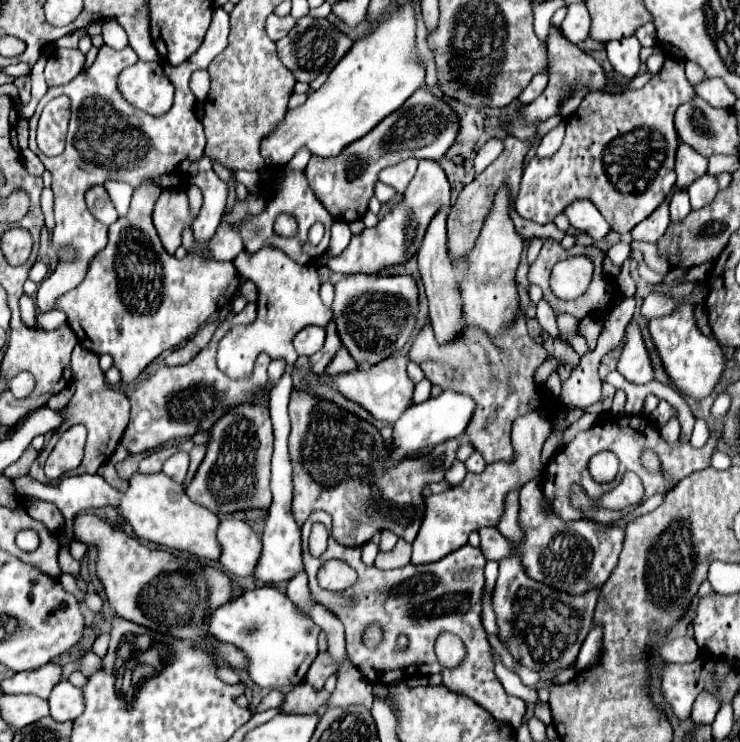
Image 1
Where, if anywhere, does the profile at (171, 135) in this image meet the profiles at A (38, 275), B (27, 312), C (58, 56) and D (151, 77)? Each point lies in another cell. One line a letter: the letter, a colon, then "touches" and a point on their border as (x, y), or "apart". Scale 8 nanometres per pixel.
A: touches (46, 276)
B: touches (35, 304)
C: touches (68, 81)
D: touches (134, 105)

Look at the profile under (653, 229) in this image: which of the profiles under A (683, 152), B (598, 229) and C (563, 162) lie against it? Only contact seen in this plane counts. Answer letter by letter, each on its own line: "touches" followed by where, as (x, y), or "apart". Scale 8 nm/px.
A: apart
B: apart
C: touches (647, 216)

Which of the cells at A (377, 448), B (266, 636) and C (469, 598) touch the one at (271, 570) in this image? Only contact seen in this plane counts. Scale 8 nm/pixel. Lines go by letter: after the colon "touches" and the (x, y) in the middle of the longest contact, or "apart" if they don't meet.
A: touches (291, 462)
B: touches (268, 584)
C: touches (300, 548)

